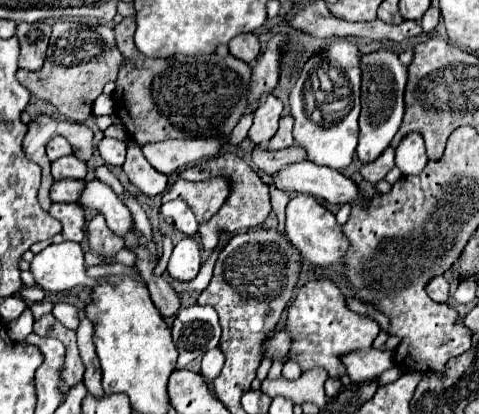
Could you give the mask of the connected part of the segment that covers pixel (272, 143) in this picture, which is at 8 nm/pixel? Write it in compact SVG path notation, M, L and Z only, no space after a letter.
M287 115L287 117L283 117L283 119L281 119L277 135L269 139L269 143L267 143L267 147L265 147L265 149L275 151L275 149L291 147L291 145L295 145L295 139L293 139L293 117L291 117L291 115Z

